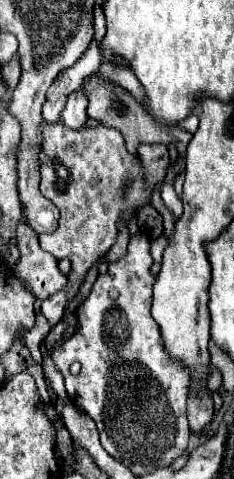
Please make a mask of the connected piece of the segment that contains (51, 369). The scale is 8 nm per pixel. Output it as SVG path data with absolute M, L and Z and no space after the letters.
M45 341L41 343L40 349L43 354L43 371L45 378L47 378L49 386L51 386L51 390L55 392L57 400L65 406L65 404L69 402L69 398L67 398L67 392L65 392L65 386L63 386L63 376L55 370L55 364L51 358L51 353L46 349Z

